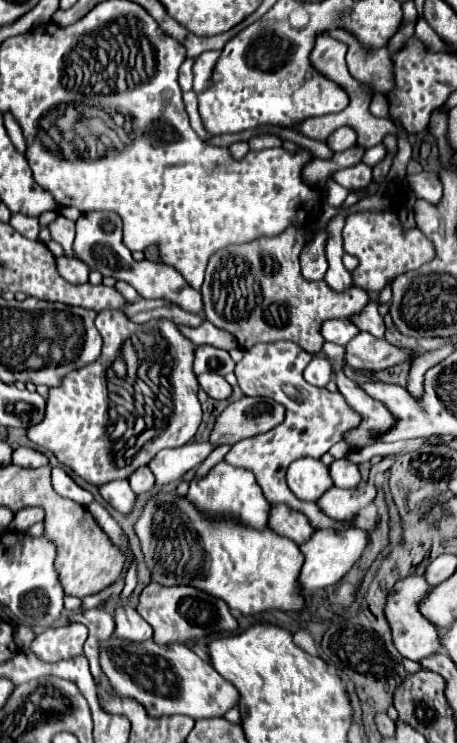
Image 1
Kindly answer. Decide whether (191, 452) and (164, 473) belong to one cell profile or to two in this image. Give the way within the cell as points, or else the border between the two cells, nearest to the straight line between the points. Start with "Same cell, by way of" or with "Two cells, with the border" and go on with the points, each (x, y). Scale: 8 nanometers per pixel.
Same cell, by way of (177, 463)

